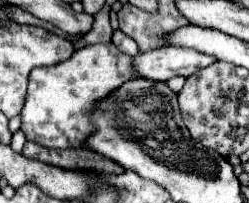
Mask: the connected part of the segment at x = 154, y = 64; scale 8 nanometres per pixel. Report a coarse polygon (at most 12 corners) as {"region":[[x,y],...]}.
{"region":[[162,47],[134,57],[150,81],[188,77],[216,57],[184,47]]}

